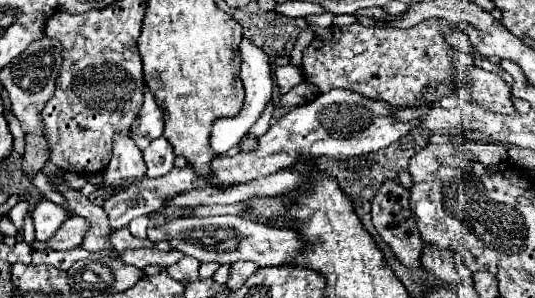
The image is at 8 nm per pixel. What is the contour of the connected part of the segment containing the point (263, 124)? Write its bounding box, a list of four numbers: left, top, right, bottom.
[248,101,274,137]

